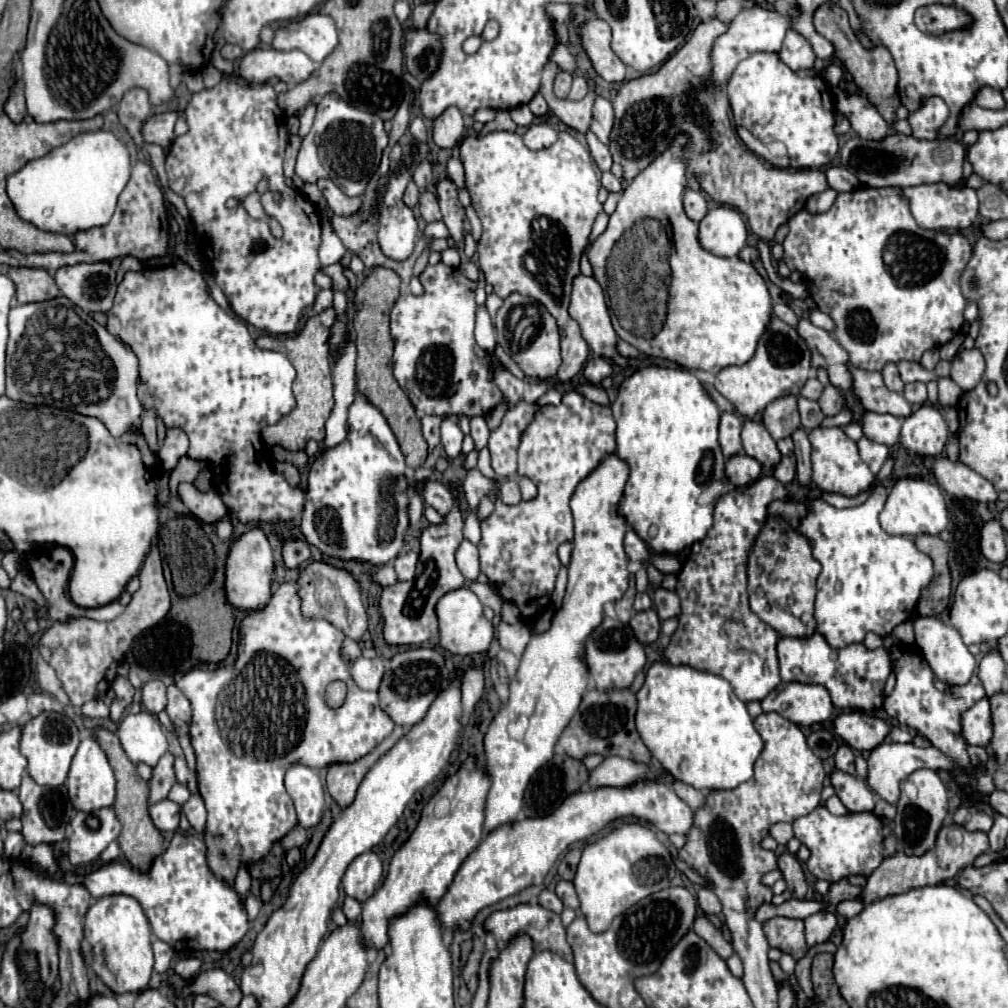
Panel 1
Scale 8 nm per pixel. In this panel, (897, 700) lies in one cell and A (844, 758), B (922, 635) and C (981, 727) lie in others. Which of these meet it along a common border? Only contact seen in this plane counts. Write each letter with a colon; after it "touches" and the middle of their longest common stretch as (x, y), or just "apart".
A: apart
B: touches (926, 660)
C: touches (961, 719)

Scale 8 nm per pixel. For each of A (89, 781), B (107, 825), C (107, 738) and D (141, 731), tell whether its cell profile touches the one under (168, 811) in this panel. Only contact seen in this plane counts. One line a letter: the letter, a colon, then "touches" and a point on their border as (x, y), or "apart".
A: apart
B: apart
C: touches (154, 824)
D: apart

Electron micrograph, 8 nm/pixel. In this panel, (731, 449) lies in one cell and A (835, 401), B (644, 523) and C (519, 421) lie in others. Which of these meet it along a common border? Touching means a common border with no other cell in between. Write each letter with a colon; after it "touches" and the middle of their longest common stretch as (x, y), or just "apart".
A: apart
B: touches (718, 437)
C: apart

